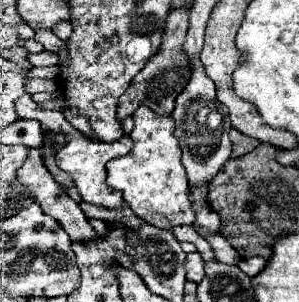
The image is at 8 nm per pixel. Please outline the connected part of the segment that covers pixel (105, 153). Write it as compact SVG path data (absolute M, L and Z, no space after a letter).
M25 93L16 101L16 113L18 117L24 117L24 119L38 119L42 123L44 129L52 129L52 131L60 131L64 137L66 137L66 145L62 149L56 151L56 165L66 171L80 197L90 203L90 205L96 205L96 207L106 207L106 209L122 209L122 195L120 193L114 193L108 189L108 185L104 183L106 179L106 163L114 157L120 157L120 155L126 155L130 153L132 149L132 139L128 135L124 135L122 139L118 141L112 141L112 143L100 143L100 141L90 141L86 135L82 135L76 127L72 127L72 123L64 117L64 113L60 111L36 111L36 103L32 100L32 97Z

